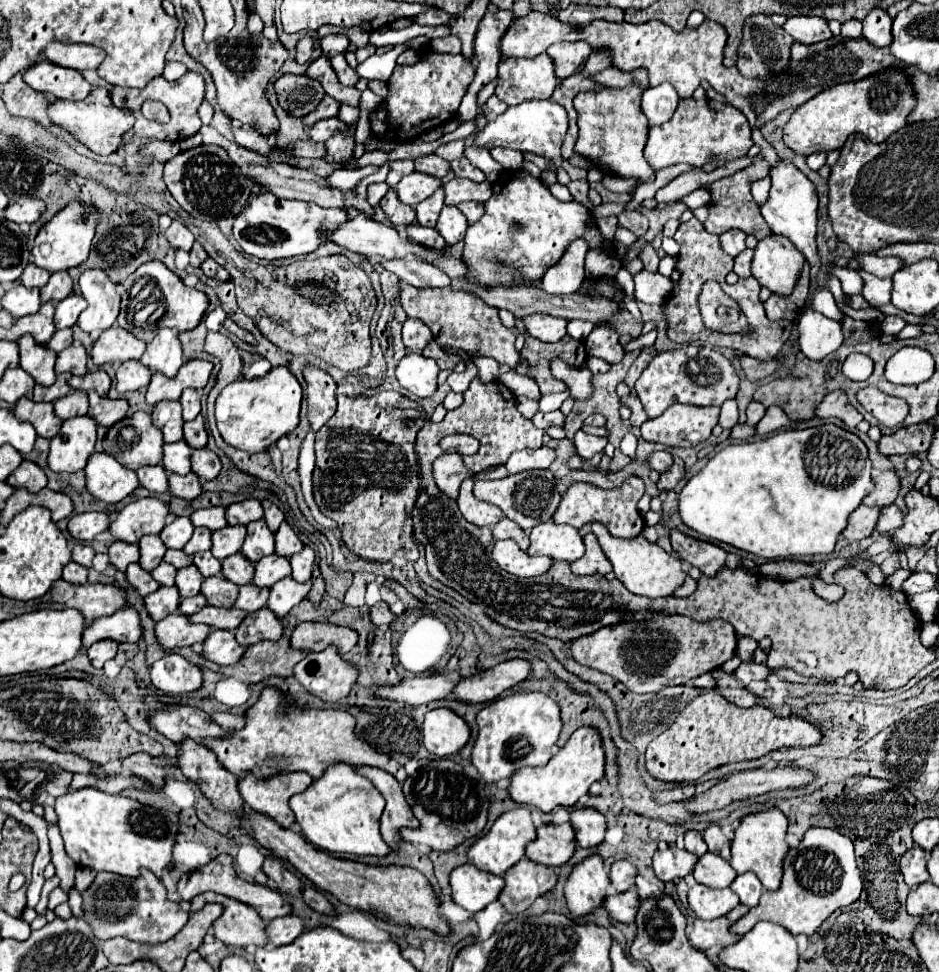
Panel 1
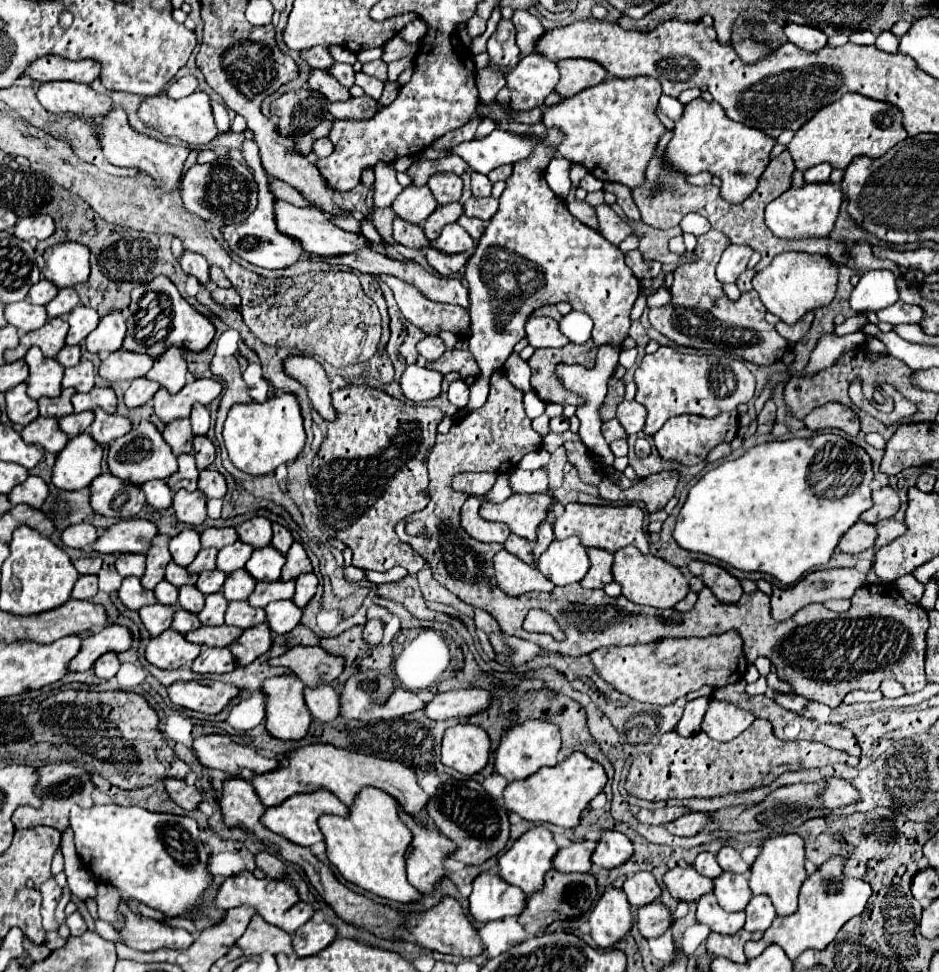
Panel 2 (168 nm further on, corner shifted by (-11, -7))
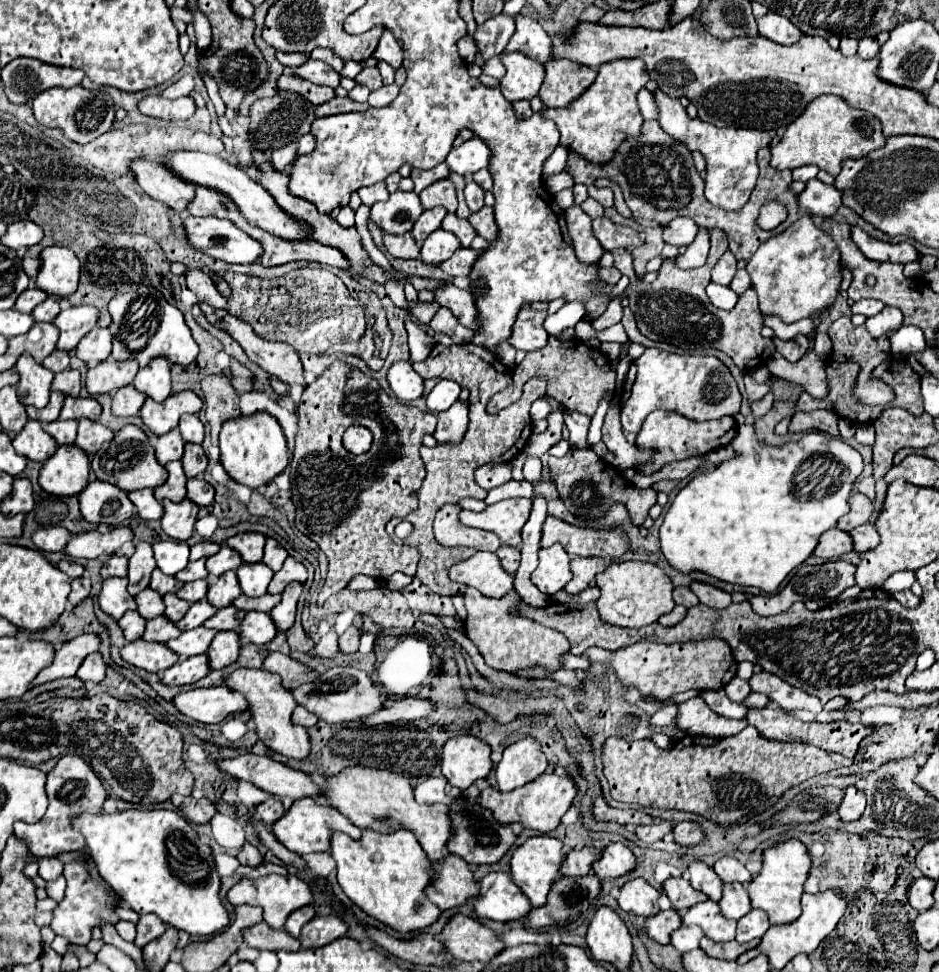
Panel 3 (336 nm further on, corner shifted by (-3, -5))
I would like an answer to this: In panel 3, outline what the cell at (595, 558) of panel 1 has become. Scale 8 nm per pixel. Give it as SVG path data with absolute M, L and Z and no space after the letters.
M573 558L571 560L571 570L573 578L567 582L565 590L569 594L579 594L589 586L595 586L595 576L607 568L605 558Z

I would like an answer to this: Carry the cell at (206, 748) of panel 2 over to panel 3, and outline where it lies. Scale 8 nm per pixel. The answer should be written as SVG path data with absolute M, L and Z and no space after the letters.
M241 754L241 756L235 756L235 758L223 758L223 760L217 760L217 766L227 772L229 776L237 778L237 780L247 780L255 786L259 786L261 790L269 792L269 794L275 794L275 796L281 796L281 798L291 798L291 800L299 800L303 796L311 796L311 798L317 798L321 794L319 786L305 774L305 772L299 772L299 770L293 770L277 760L271 760L269 756L257 756L257 754Z

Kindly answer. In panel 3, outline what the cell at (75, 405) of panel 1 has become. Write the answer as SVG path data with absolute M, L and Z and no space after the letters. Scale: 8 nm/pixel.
M55 420L49 424L43 424L43 428L57 440L57 444L73 444L75 442L77 420Z

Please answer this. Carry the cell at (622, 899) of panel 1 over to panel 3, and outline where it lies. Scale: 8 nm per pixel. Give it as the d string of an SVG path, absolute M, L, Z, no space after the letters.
M661 910L657 916L653 914L651 918L645 918L645 932L649 938L657 940L659 944L669 944L669 936L673 930L681 926L679 914L671 910Z

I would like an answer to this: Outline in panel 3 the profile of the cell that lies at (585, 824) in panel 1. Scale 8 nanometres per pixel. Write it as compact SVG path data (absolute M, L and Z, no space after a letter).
M611 842L607 848L603 848L603 854L599 860L595 860L593 872L603 878L617 878L627 874L635 868L635 856L633 852L623 846L621 842Z

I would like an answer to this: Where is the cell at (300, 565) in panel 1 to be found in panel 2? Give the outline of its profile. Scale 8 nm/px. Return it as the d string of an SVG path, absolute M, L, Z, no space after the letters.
M315 574L299 576L299 580L297 580L295 584L297 584L297 588L295 588L293 602L295 602L295 606L305 608L305 606L309 604L309 600L315 596L315 590L317 590L317 576L315 576Z

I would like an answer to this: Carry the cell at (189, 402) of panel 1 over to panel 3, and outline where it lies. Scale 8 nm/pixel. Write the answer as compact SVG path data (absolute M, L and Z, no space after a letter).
M183 414L179 422L179 430L185 442L193 442L193 444L203 442L203 422L199 420L197 414Z

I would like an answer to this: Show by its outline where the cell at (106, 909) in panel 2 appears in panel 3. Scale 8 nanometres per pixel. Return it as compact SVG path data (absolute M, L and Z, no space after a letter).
M119 920L119 922L115 924L115 928L119 930L119 936L121 936L123 940L129 940L129 942L135 940L135 924L133 924L133 922Z

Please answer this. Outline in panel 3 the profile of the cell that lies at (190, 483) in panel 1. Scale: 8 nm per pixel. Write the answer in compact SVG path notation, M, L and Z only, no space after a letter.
M185 498L183 502L163 500L163 516L161 516L163 532L175 540L187 540L193 534L197 512L199 506L195 506L189 498Z

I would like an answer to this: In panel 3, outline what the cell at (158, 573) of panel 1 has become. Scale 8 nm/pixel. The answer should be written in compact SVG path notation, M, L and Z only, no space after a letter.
M151 588L139 592L135 596L135 602L137 602L139 614L143 618L147 618L147 620L163 614L163 596L161 594L155 594L155 590L151 590Z

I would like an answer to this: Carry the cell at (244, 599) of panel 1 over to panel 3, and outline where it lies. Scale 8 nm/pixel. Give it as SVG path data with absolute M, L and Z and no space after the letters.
M235 606L219 608L217 614L205 622L205 626L215 628L215 630L239 630L243 616L245 616L245 612L237 610Z

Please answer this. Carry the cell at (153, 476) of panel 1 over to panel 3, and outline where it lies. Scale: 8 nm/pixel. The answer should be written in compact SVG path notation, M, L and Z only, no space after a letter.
M143 488L143 490L129 492L129 500L135 504L137 514L143 520L157 520L157 518L161 518L161 502L155 500L153 490Z

